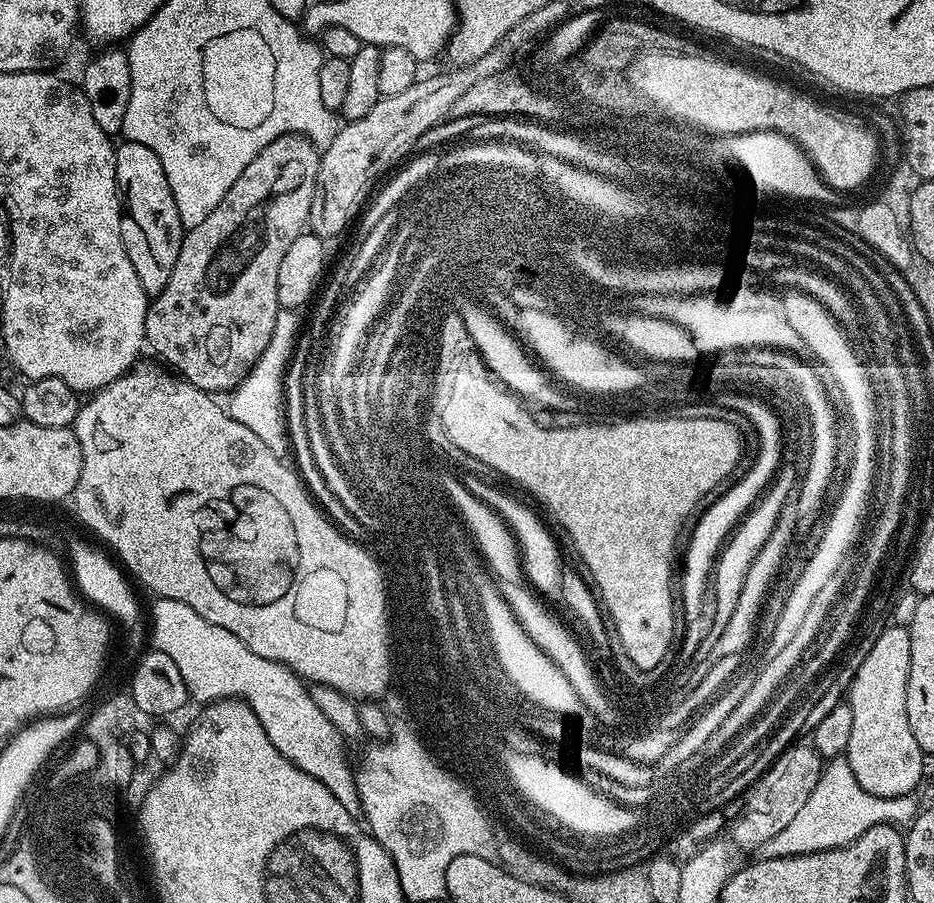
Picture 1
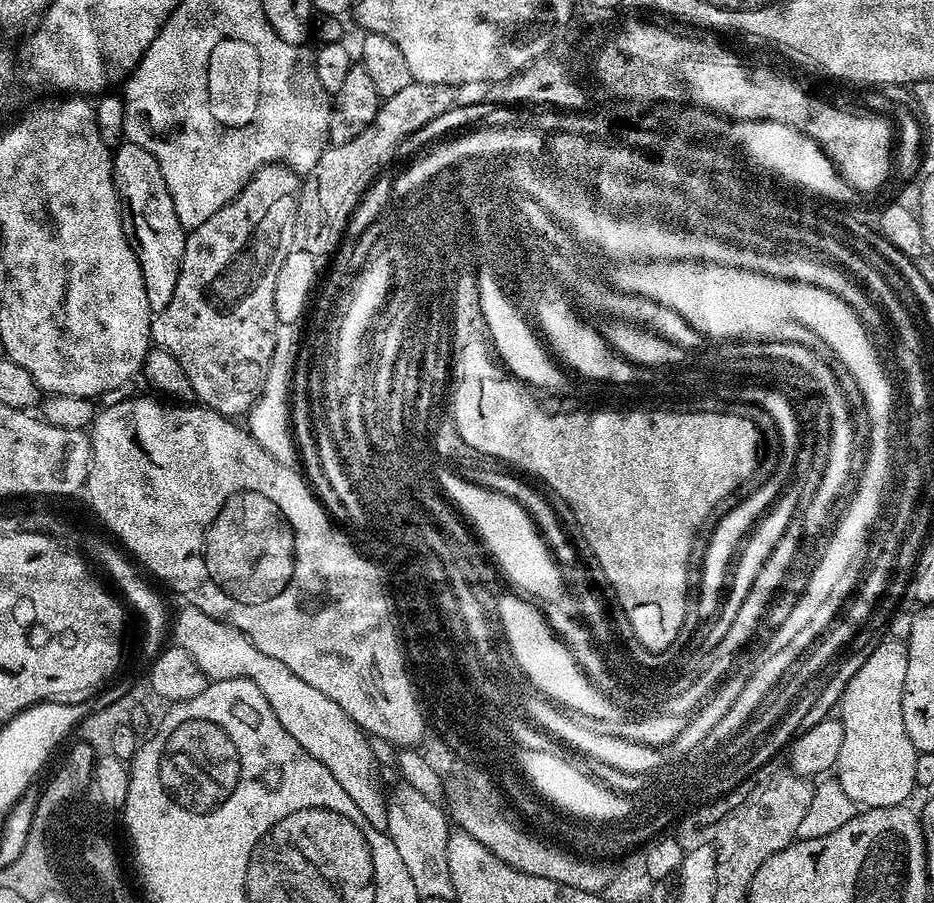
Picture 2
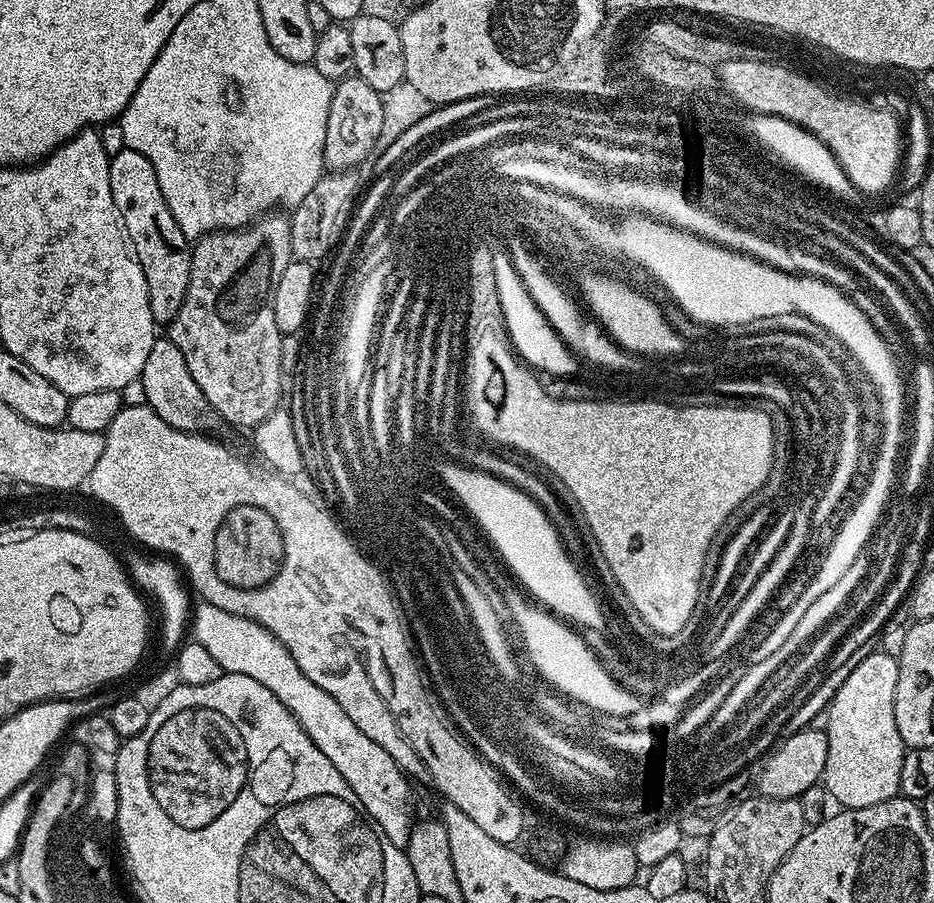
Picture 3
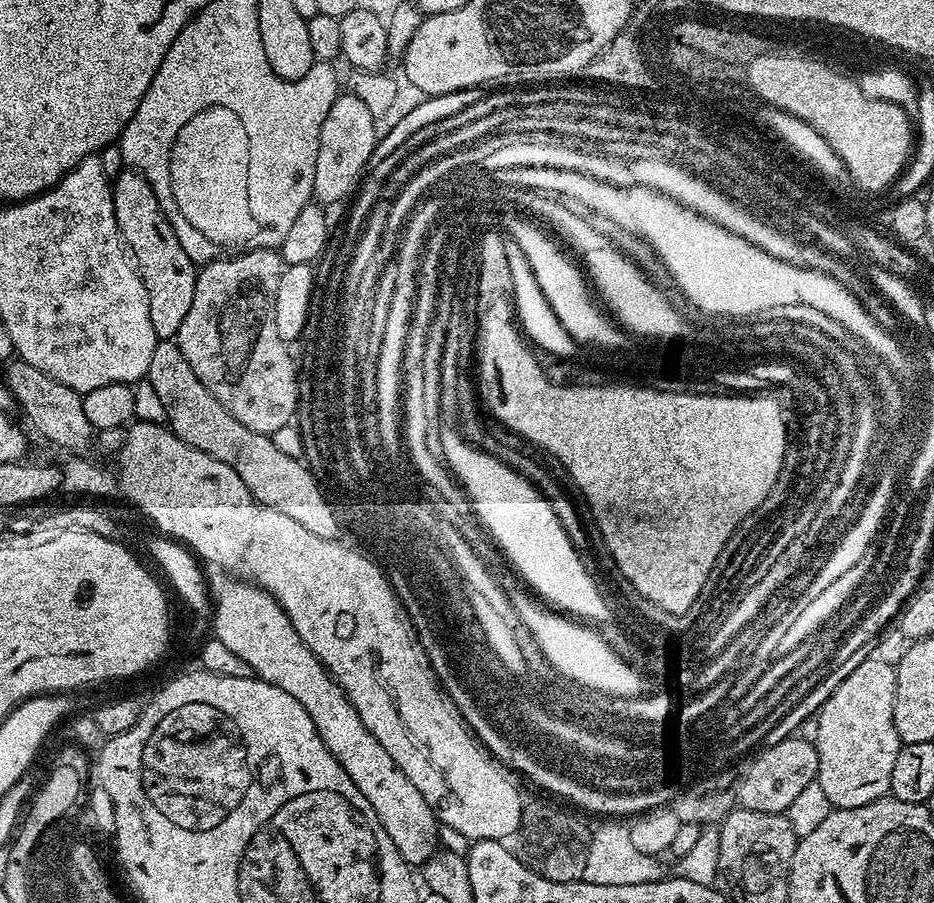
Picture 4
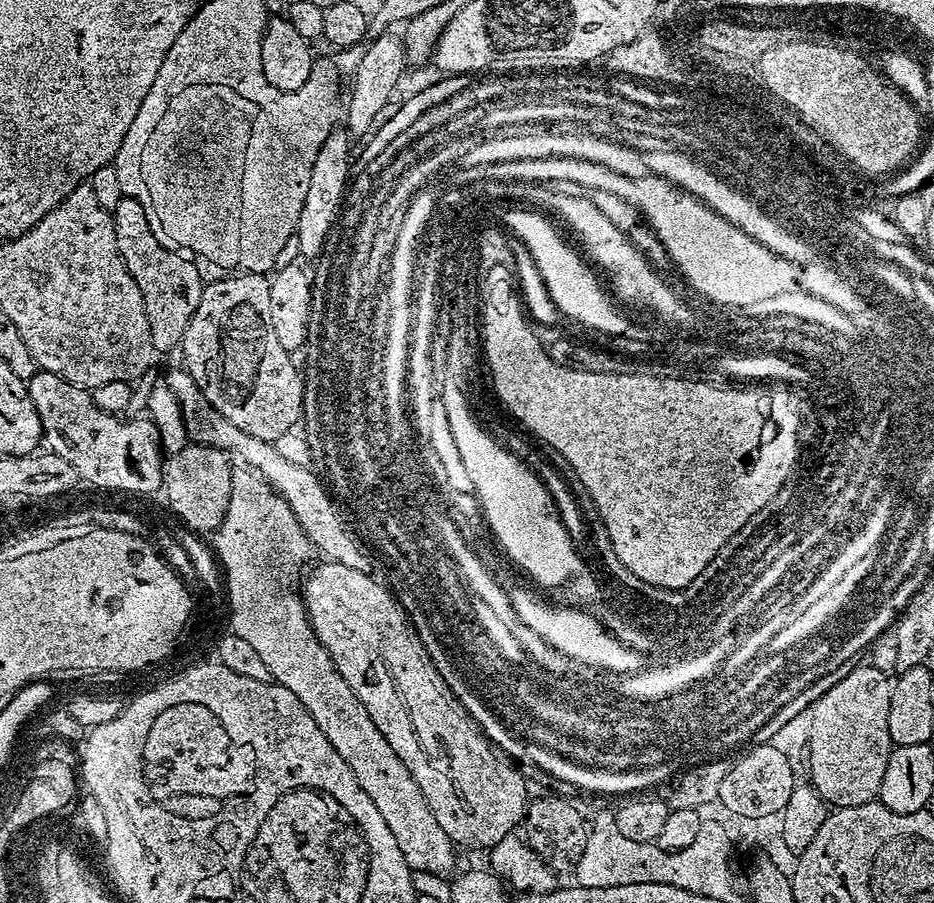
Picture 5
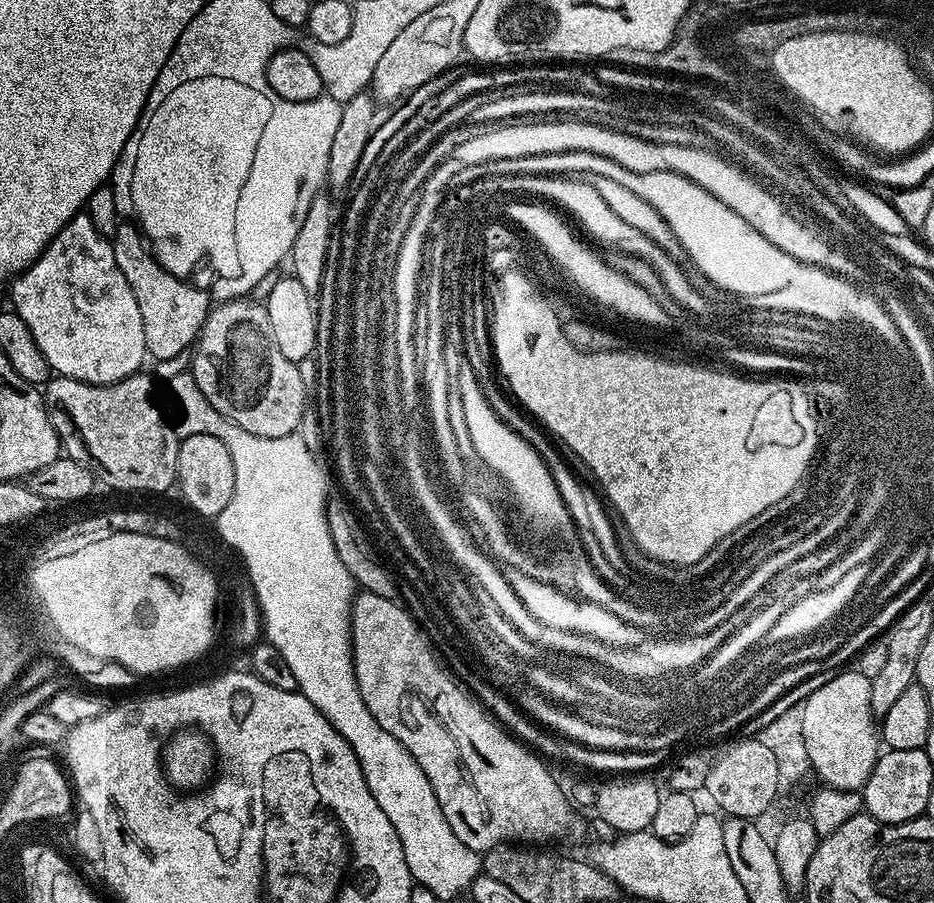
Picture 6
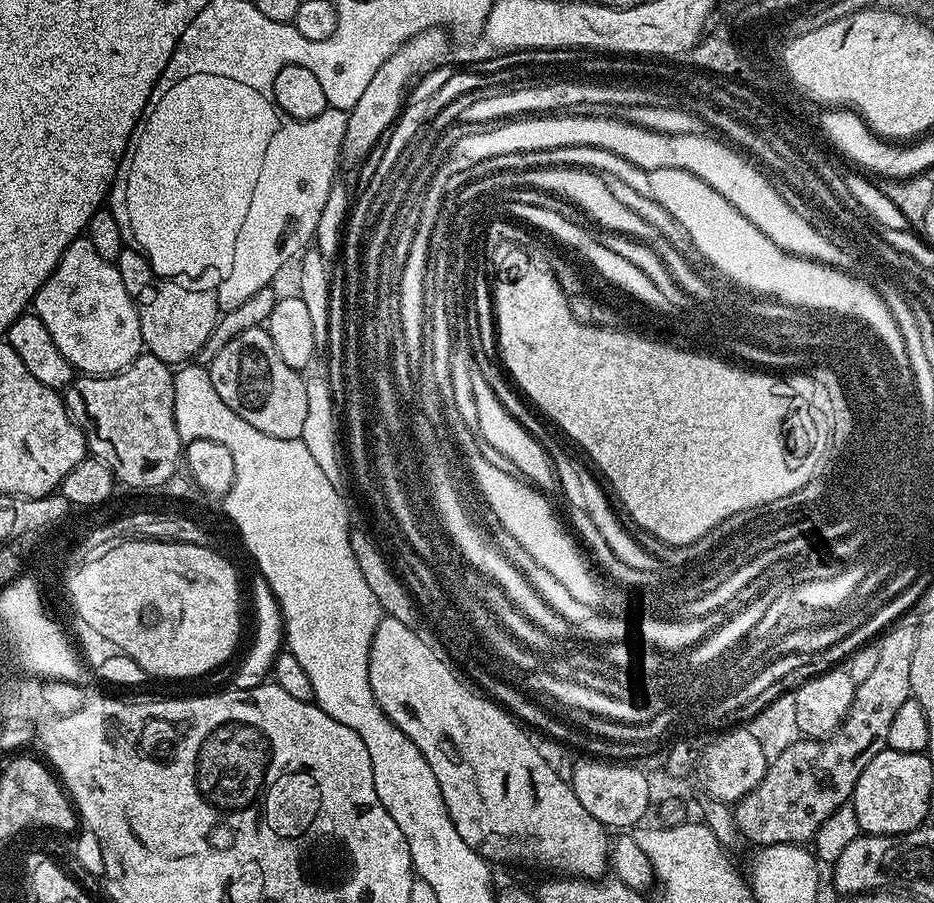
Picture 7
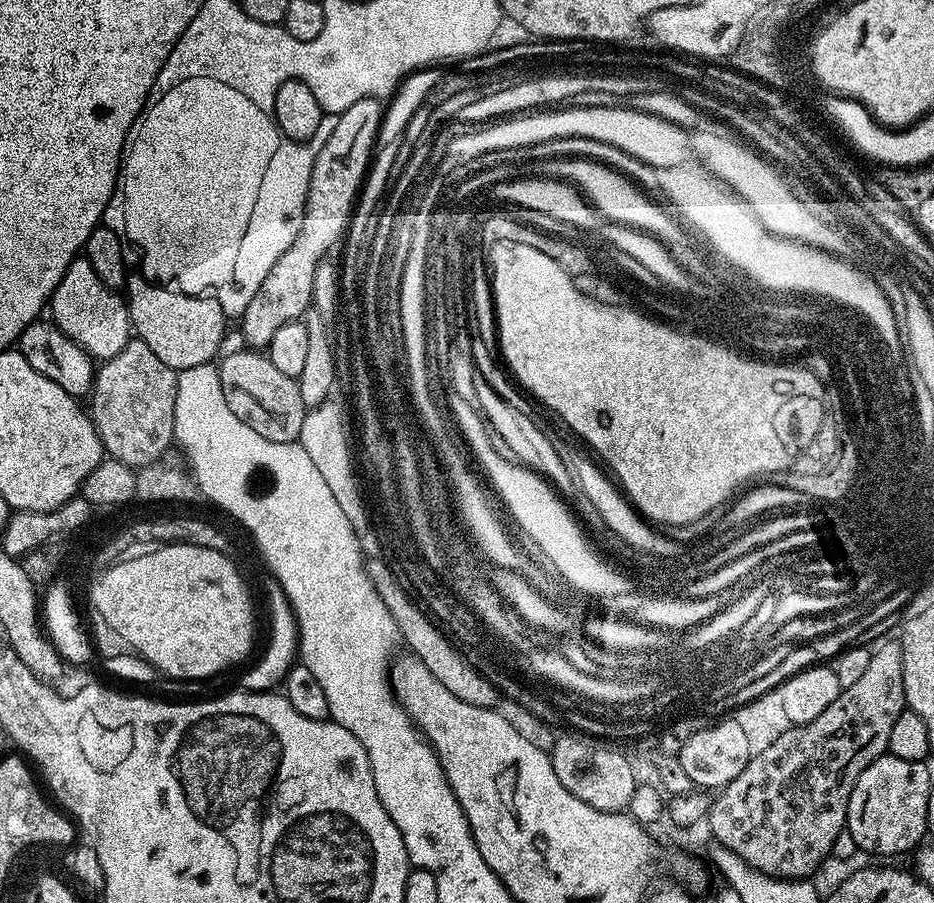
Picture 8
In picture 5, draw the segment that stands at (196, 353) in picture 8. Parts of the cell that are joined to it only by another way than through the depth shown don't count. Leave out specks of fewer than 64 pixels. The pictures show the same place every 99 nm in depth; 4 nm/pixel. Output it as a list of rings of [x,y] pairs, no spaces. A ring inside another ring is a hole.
[[[125,196],[122,202],[118,202],[112,221],[114,238],[118,238],[118,254],[122,254],[122,262],[126,262],[126,270],[130,270],[130,278],[134,278],[146,306],[146,322],[150,322],[153,349],[157,353],[179,349],[183,345],[186,328],[194,318],[194,310],[198,310],[198,302],[202,302],[205,282],[201,270],[189,257],[165,251],[165,243],[154,236],[148,209],[134,198]]]

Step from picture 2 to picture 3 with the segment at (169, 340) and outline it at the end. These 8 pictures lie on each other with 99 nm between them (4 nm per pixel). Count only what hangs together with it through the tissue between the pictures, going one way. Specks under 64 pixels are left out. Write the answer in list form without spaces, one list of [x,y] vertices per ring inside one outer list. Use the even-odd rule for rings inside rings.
[[[264,214],[247,227],[225,228],[224,231],[206,233],[191,245],[190,282],[182,310],[167,325],[167,339],[182,350],[190,378],[198,382],[206,402],[214,406],[225,425],[237,424],[240,428],[255,429],[280,404],[280,359],[284,356],[285,337],[274,322],[274,290],[282,270],[294,257],[290,246],[290,220],[287,215]]]

